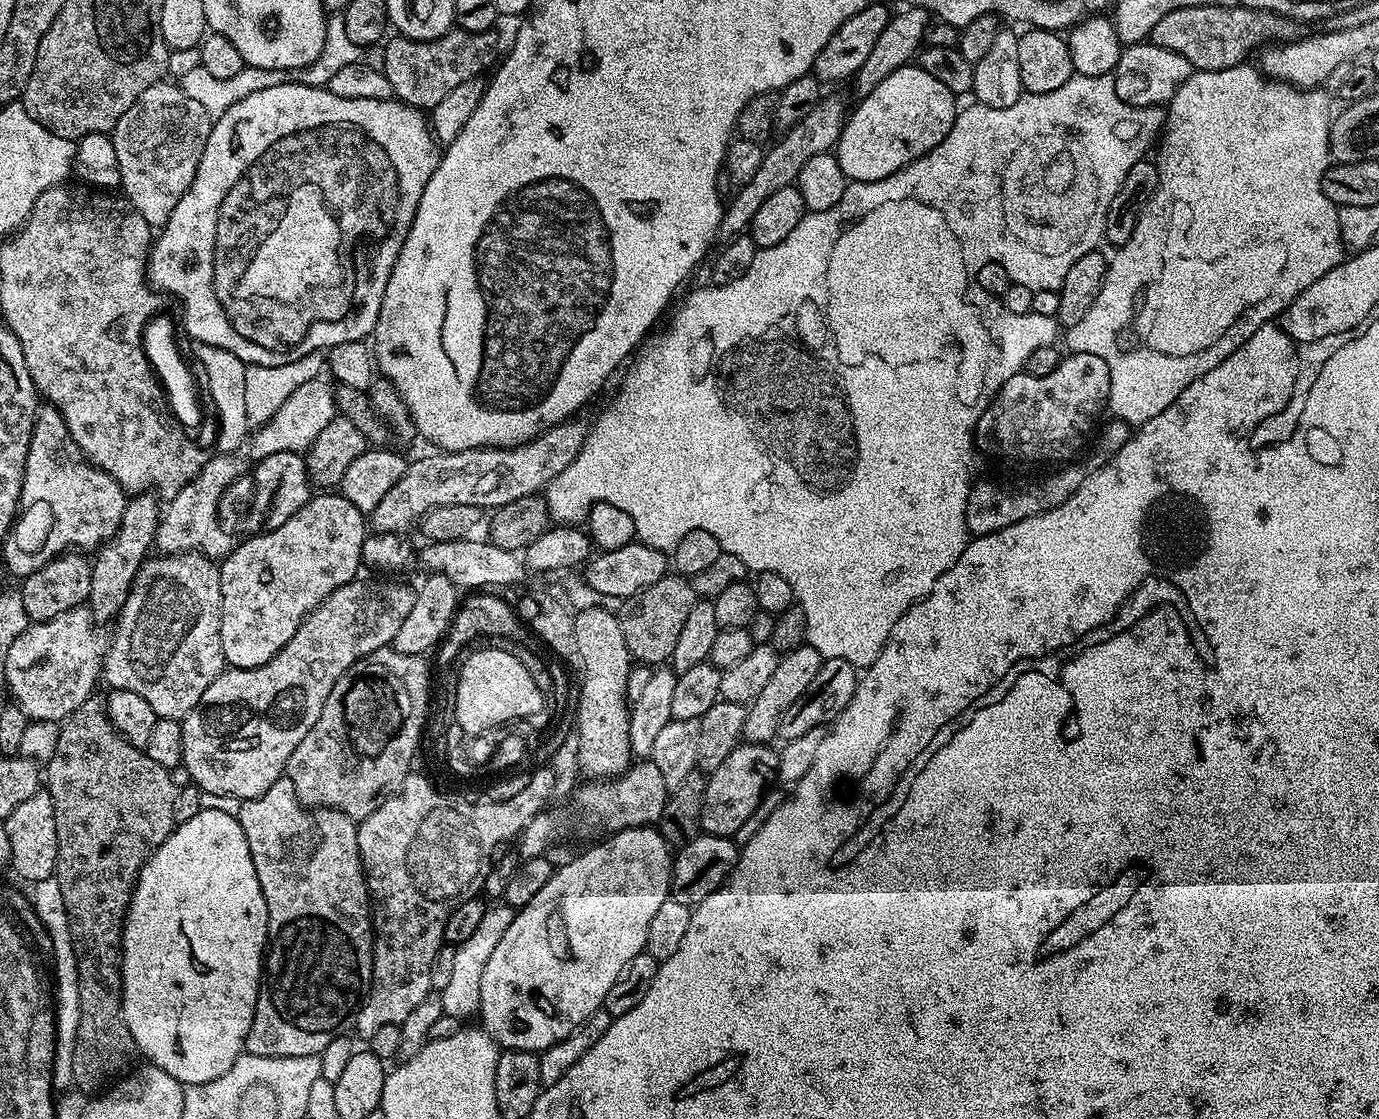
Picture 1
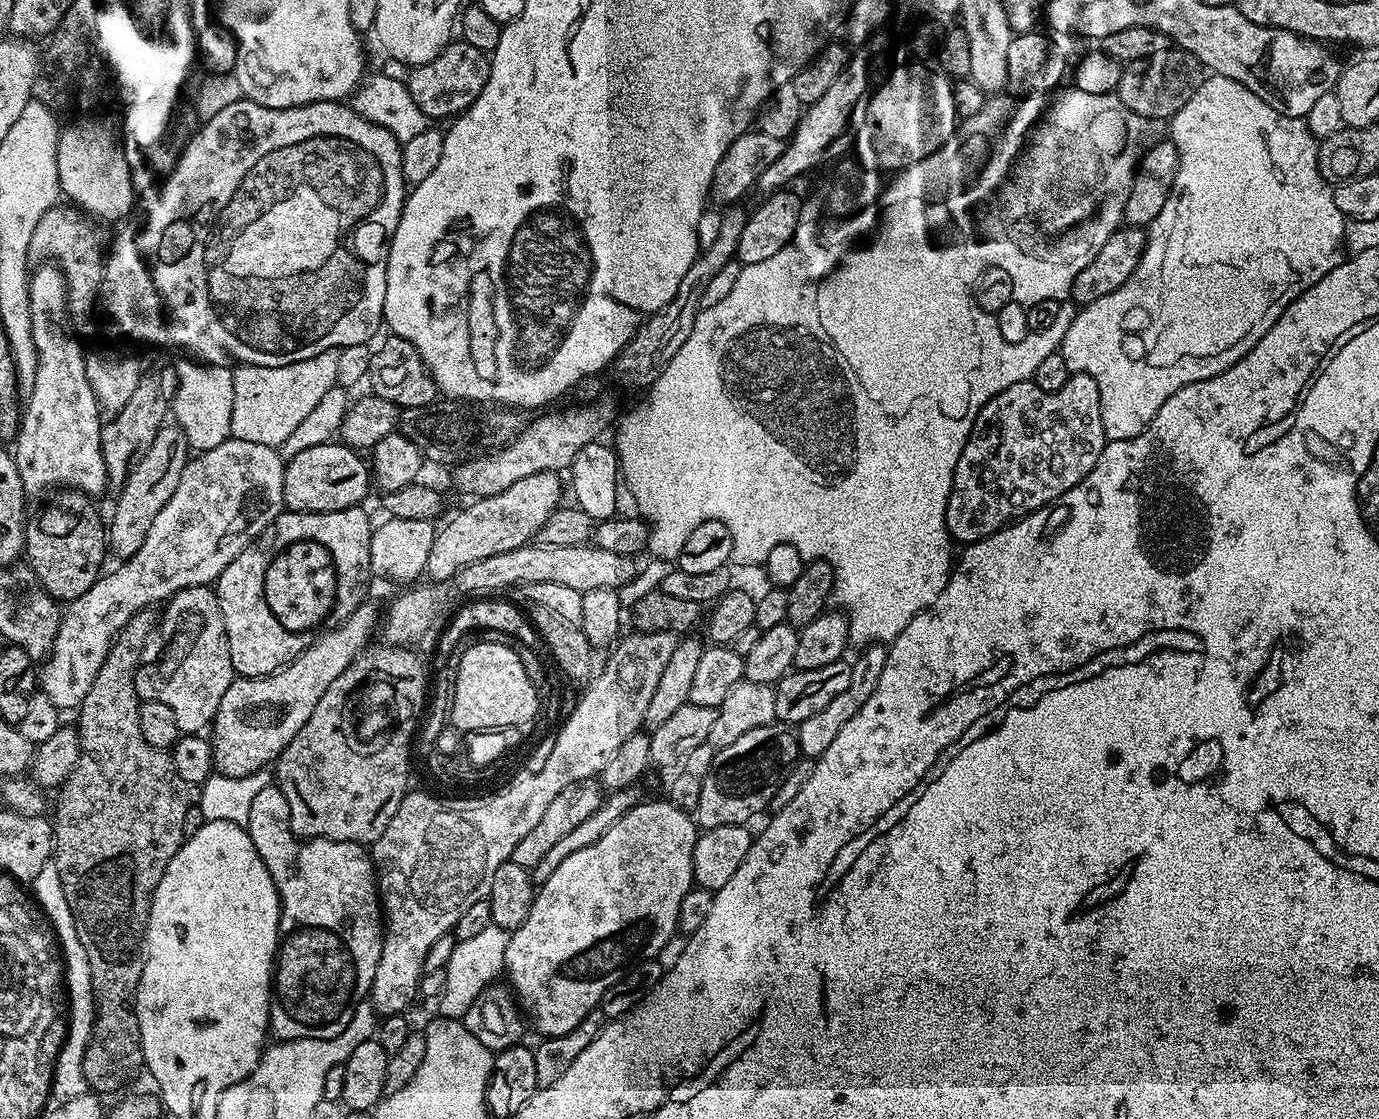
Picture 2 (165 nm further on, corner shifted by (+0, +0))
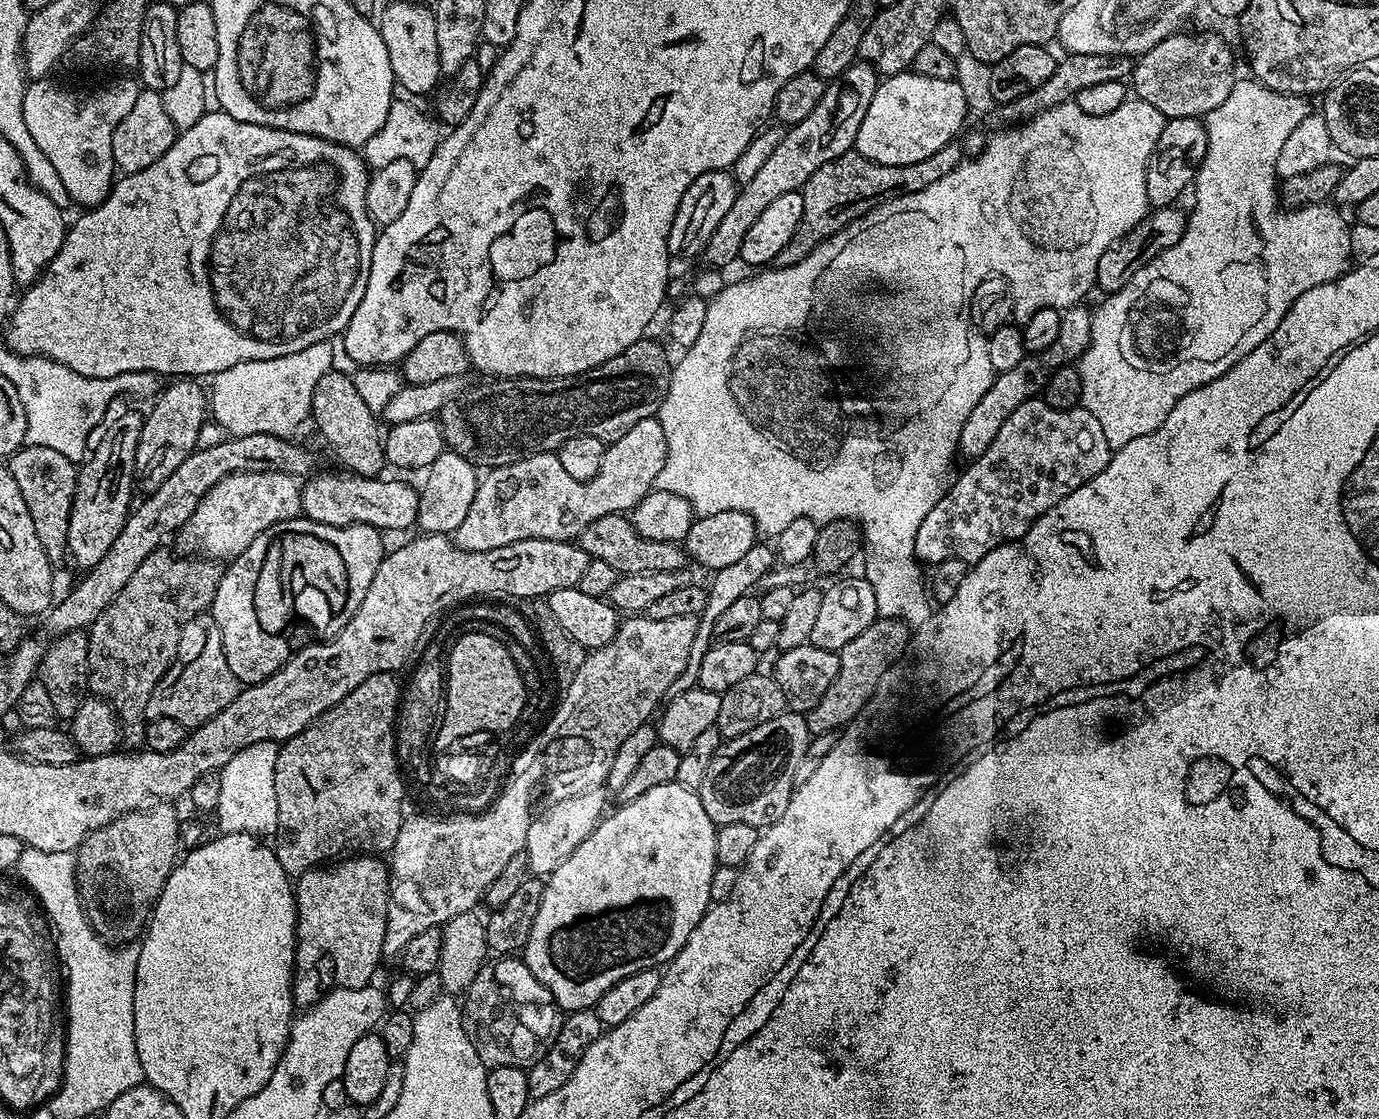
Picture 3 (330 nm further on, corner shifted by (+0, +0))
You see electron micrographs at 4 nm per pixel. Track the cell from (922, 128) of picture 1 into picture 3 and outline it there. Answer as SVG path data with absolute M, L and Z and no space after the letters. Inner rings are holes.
M911 70L883 77L874 90L874 99L866 110L866 118L862 118L862 126L858 126L855 151L886 166L910 166L914 162L922 162L922 158L930 158L934 150L942 150L942 146L952 144L961 135L965 127L964 115L968 112L968 96L958 81L956 78L926 78Z

